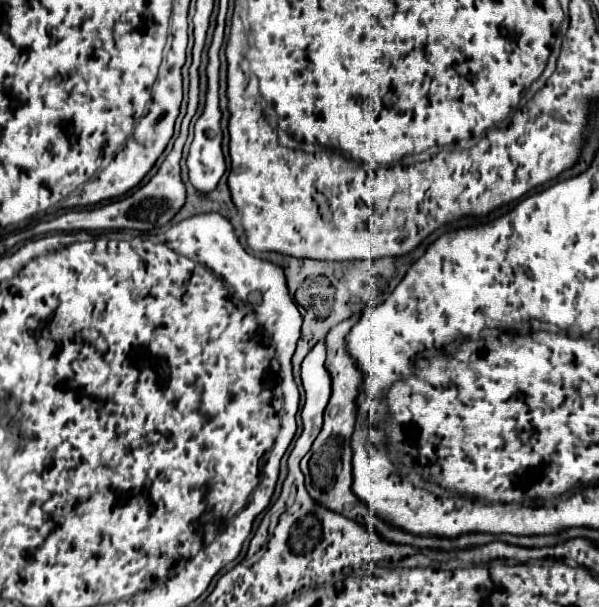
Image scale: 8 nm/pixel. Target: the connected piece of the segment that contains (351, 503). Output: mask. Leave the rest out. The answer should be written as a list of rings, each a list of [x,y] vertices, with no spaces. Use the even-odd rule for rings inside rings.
[[[332,329],[326,335],[326,369],[330,373],[332,379],[332,395],[328,401],[328,407],[324,411],[324,425],[320,435],[316,437],[310,453],[302,459],[302,473],[306,475],[306,489],[310,493],[310,497],[334,511],[334,513],[342,513],[344,517],[364,523],[374,535],[378,533],[380,539],[388,541],[388,543],[398,543],[398,545],[410,545],[414,547],[414,535],[406,535],[404,531],[398,531],[394,527],[390,527],[388,523],[380,521],[378,517],[370,515],[370,509],[352,493],[352,449],[350,449],[350,437],[354,433],[354,415],[356,415],[356,397],[360,393],[360,383],[362,383],[362,375],[360,371],[354,367],[354,361],[350,357],[346,357],[346,349],[344,349],[344,337],[346,337],[344,329],[342,333],[336,333],[336,329]]]

